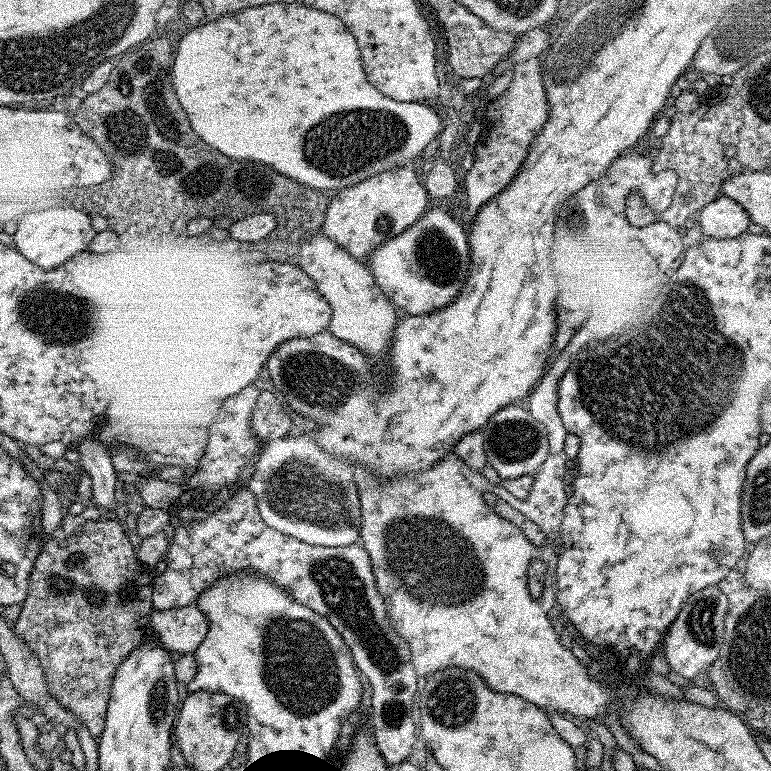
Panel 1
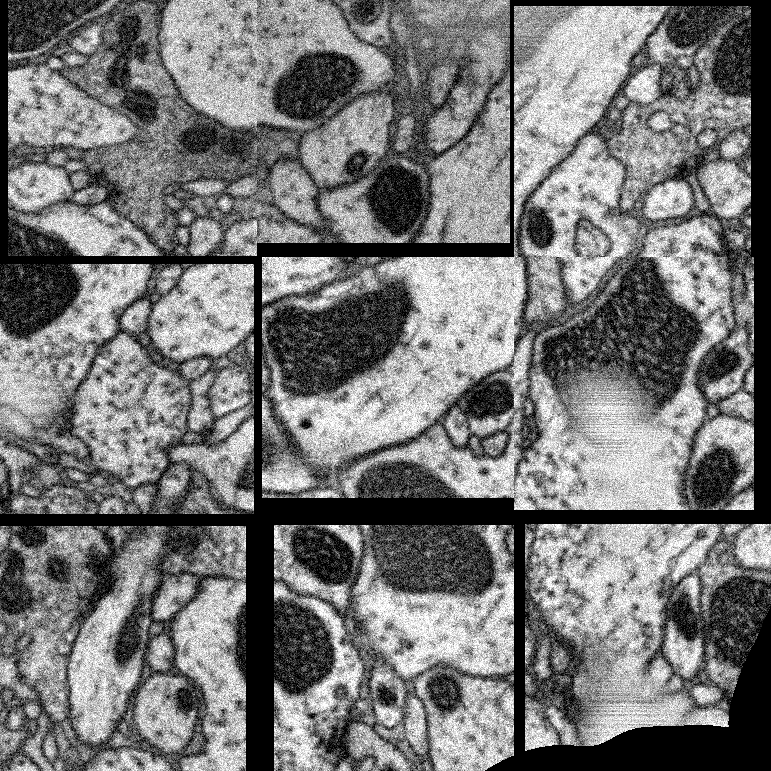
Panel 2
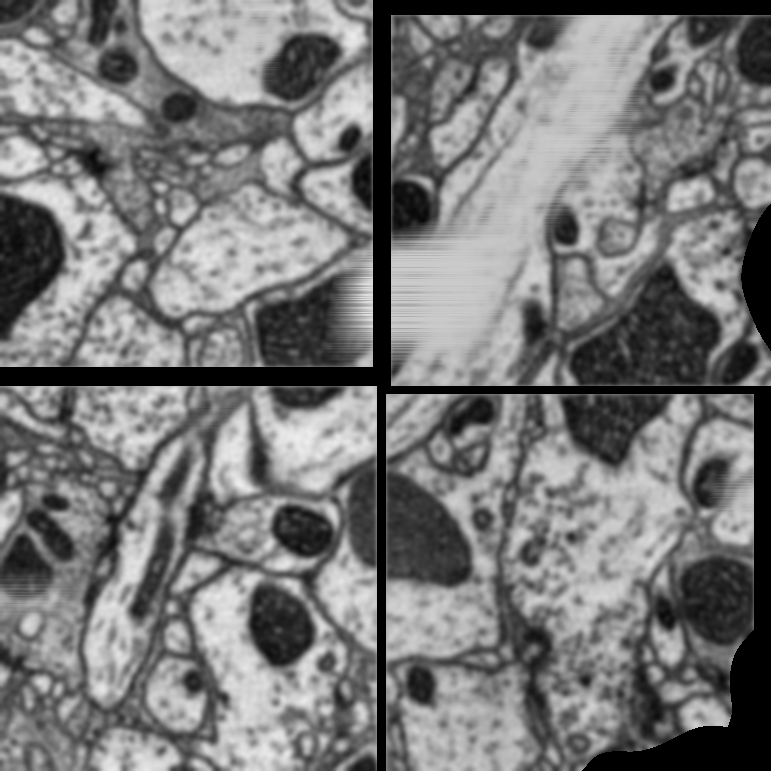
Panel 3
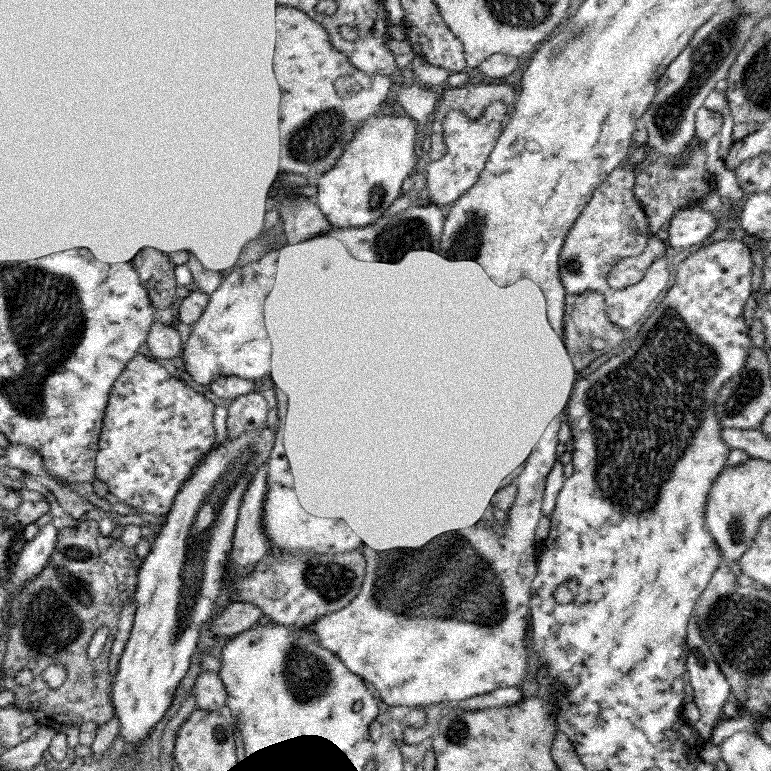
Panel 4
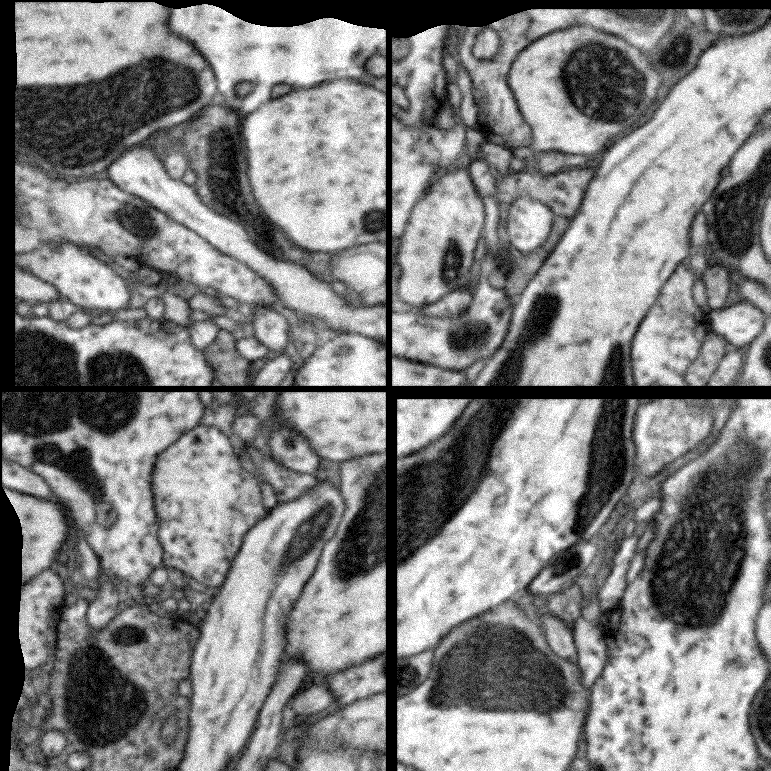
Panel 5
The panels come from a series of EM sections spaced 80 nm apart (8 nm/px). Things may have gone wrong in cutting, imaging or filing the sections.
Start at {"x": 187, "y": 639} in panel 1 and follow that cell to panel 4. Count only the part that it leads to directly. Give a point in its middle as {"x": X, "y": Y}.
{"x": 237, "y": 618}

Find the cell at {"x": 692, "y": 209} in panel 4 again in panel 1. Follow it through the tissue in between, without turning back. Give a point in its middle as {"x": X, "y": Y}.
{"x": 722, "y": 218}

